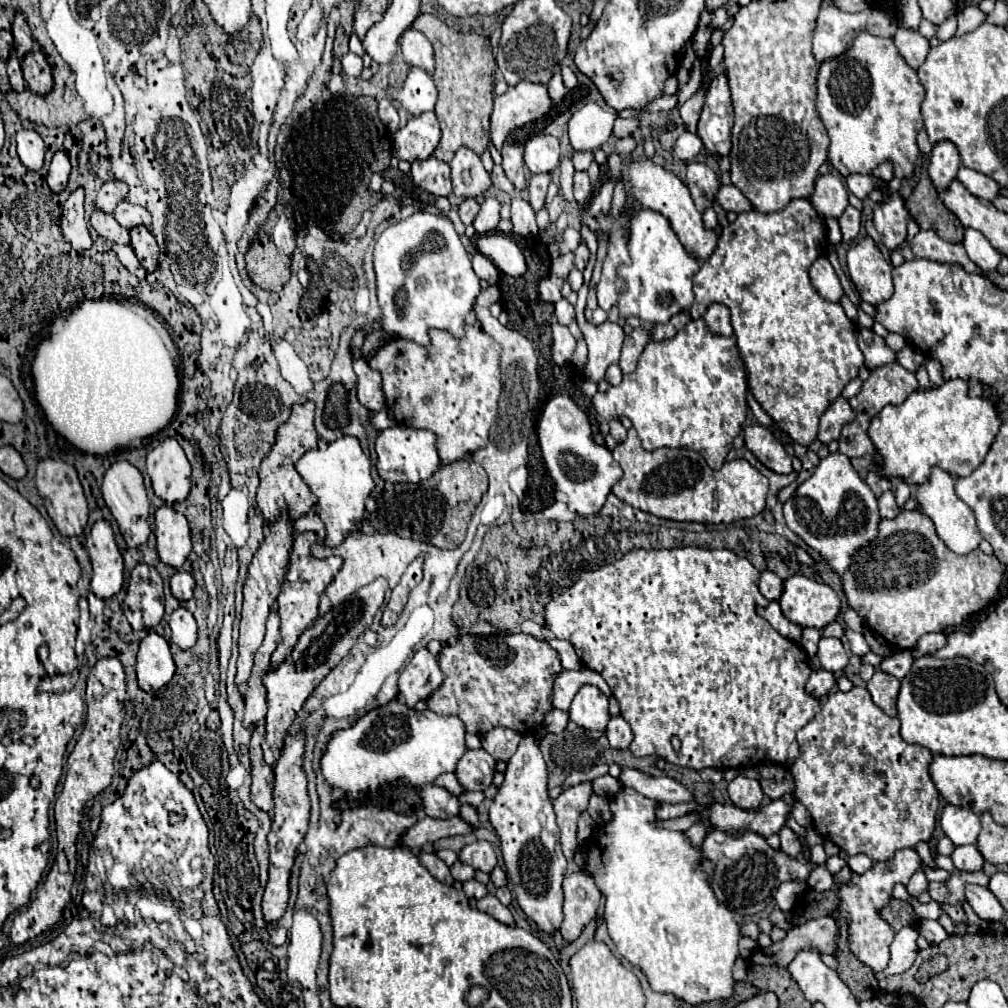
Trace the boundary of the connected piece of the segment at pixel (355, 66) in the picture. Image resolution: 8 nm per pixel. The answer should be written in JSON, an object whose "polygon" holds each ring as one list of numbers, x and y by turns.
{"polygon":[[347,52,343,58,341,58,341,66,343,66,343,72,347,76,353,76,353,78,361,78,361,72,363,72,363,60,361,56,353,54,353,52]]}

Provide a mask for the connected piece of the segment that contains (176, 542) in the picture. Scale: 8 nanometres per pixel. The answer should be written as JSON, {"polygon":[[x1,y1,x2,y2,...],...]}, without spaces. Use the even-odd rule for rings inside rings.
{"polygon":[[161,506,155,512,155,534,161,562,181,568,187,560,187,554,191,552,191,536,185,516,169,506]]}

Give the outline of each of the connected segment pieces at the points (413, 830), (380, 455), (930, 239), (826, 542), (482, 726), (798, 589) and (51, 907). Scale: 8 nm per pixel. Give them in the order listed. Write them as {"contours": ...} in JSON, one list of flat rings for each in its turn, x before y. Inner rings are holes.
{"contours":[[[459,816,449,818,449,820,433,820,433,818,423,818,421,822,413,824,401,838,401,844,413,850,413,854,419,854,419,850,427,842,435,842,439,838,447,836,457,836,471,832,471,824,465,824]],[[391,426,377,434,377,472,387,482,421,482,441,468,441,460,435,450,435,434,429,430,415,430,407,426]],[[919,230,919,234,911,242,911,250,913,250,915,258,947,262,947,264,961,264,965,268,965,272,969,272,969,274,985,274,977,264,973,264,967,258,961,242,959,244,945,242,933,230]],[[841,452,829,454,819,462,811,478,807,478,783,504,783,512,787,526,799,534,807,546,819,550,837,574,843,574,849,568,851,556,857,548,877,536,877,524,881,520,873,490]],[[461,634,455,644,443,644,439,652,439,666,445,676,443,684,433,692,433,698,427,700,427,708,437,714,457,716,465,724,466,732,477,736,489,732,495,726,511,728,519,734,535,734,543,726,543,714,553,709,551,692,561,664,555,650,545,642,529,634]],[[795,574,783,582,779,604,791,622,803,628,811,626,819,630,835,620,841,606,833,588,801,574]],[[65,846,65,856,69,860,69,872,61,874,55,866,45,878,45,884,35,894,35,900,27,906,25,912,13,918,11,940,15,944,23,944,29,938,39,936,47,928,51,928,63,914,65,904,69,902,71,884,75,876,75,846]]]}

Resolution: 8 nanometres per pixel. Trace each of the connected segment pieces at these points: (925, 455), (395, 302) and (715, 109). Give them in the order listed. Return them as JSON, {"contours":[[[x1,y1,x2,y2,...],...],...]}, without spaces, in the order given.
{"contours":[[[963,378,947,380,941,386,933,386,927,390,913,392,903,404,899,406,885,406,869,426,869,436,881,456,881,472,889,476,899,476,909,484,921,484,921,480,929,478,929,468,939,466,945,468,953,478,955,476,969,476,989,452,995,434,1003,418,999,416,999,396,969,396,969,382]],[[415,212,389,226,377,238,373,264,377,272,383,330,387,334,409,338,421,346,429,344,429,328,441,328,453,336,463,336,465,316,473,310,481,286,471,268,467,250,447,218]],[[725,76,711,80,705,106,697,124,697,136,703,140,709,154,727,156,731,150,733,106]]]}

